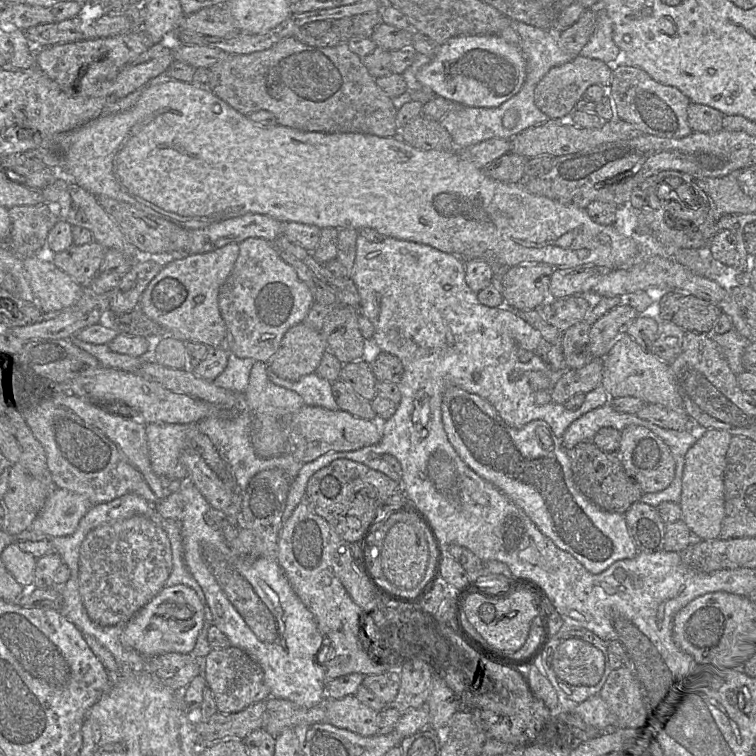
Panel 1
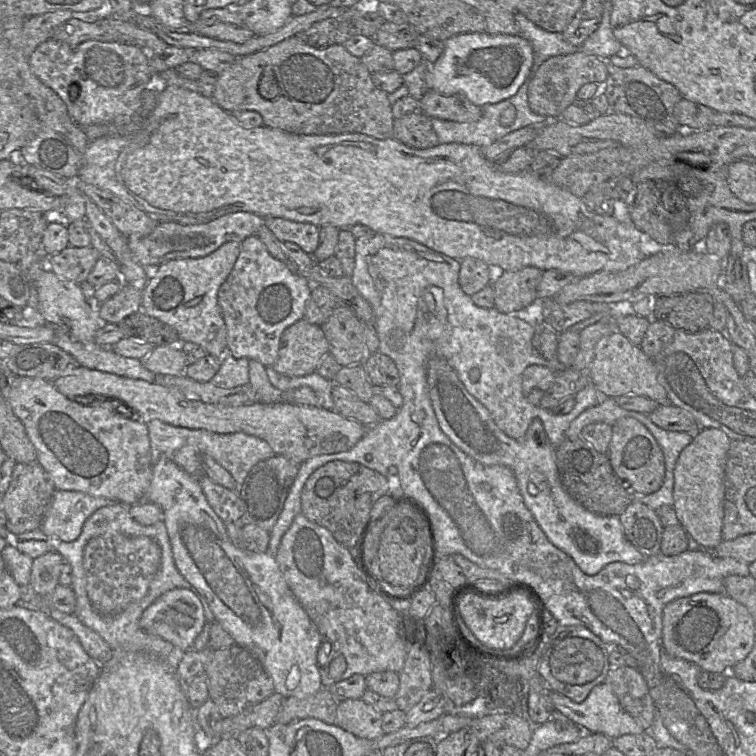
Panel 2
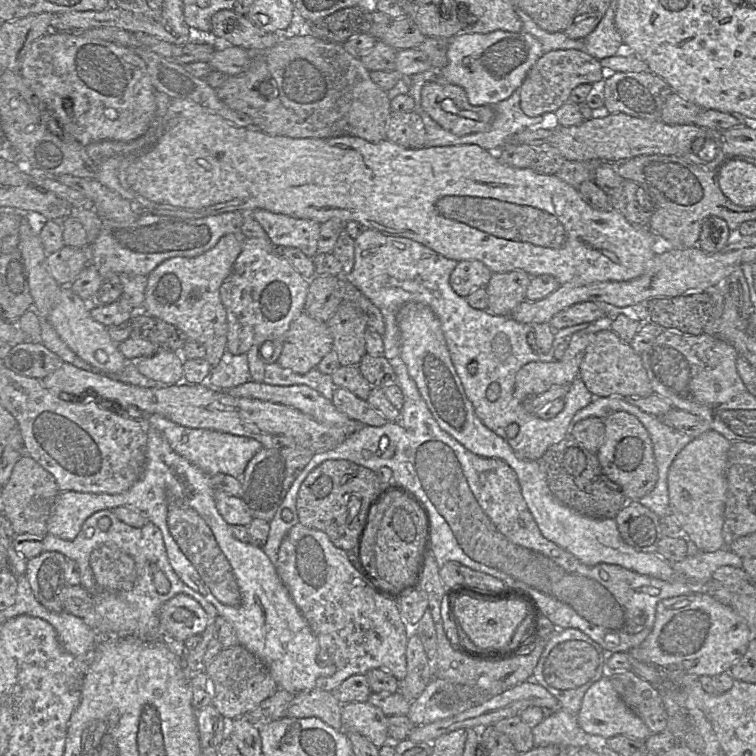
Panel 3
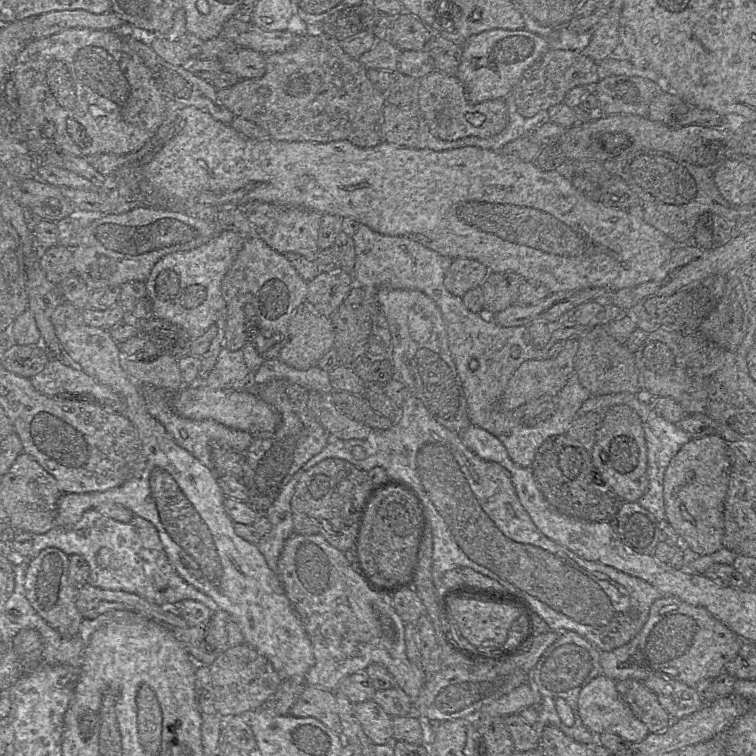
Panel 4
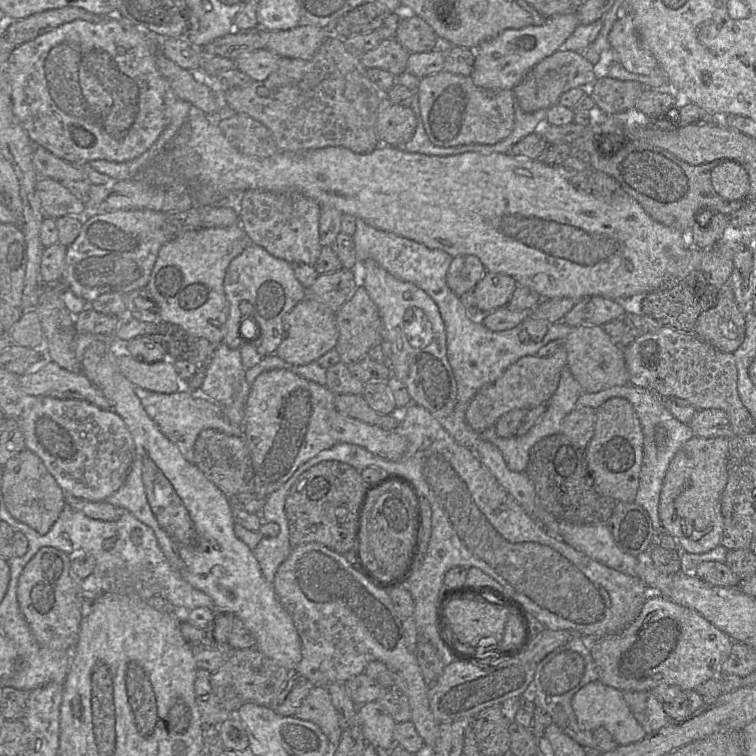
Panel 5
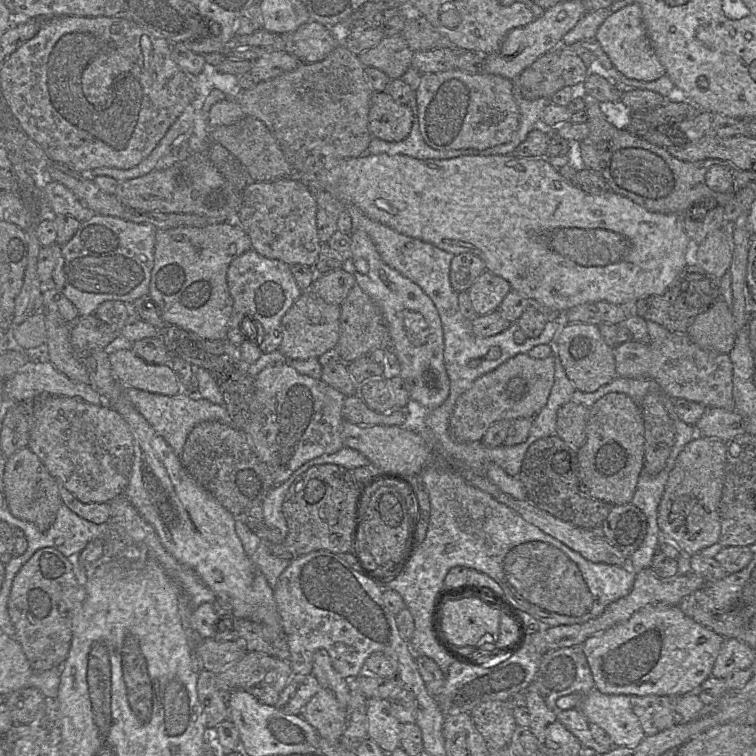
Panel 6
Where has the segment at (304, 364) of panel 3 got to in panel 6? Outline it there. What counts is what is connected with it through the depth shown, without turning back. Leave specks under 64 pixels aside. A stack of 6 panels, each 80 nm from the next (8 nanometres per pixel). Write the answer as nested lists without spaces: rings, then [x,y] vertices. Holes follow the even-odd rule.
[[[311,290],[303,291],[282,318],[280,352],[290,359],[318,358],[337,346],[340,337],[341,305],[326,302]]]

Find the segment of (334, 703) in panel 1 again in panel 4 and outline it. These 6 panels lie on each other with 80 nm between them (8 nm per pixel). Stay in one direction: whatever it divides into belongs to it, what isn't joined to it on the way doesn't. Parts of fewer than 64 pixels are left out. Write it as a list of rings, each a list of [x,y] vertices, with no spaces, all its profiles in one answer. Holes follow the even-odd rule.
[[[364,701],[353,705],[355,717],[363,732],[373,745],[390,744],[397,741],[392,737],[391,717],[374,701]]]

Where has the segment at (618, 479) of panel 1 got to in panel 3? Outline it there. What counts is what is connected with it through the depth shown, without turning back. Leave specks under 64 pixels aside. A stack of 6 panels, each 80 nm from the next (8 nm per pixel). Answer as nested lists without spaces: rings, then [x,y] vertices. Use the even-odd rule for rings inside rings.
[[[567,436],[551,445],[537,460],[545,472],[548,487],[557,501],[575,512],[592,519],[615,519],[629,502],[619,485],[611,482],[603,473],[596,453]]]

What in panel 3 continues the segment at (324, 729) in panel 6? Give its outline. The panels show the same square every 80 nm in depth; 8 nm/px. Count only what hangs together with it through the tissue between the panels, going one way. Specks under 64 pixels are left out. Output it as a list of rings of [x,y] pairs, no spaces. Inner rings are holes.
[[[315,687],[295,694],[288,706],[286,716],[316,717],[335,730],[342,730],[341,706],[331,692]]]

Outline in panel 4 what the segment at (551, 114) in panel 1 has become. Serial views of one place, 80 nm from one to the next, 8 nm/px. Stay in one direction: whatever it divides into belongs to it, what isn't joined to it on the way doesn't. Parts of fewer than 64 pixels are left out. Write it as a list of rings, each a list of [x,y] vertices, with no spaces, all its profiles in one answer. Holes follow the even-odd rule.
[[[549,49],[523,73],[510,93],[514,95],[518,112],[525,118],[531,118],[540,111],[547,111],[562,103],[571,89],[578,86],[594,87],[599,81],[598,63],[582,52]]]

